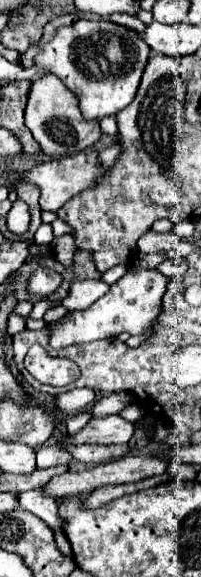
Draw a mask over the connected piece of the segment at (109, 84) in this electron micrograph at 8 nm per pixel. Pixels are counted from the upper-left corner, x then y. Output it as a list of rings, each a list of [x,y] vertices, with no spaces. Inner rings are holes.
[[[77,20],[69,26],[57,28],[53,38],[41,46],[39,54],[33,60],[33,66],[27,70],[17,68],[17,80],[25,78],[33,82],[35,78],[41,78],[43,74],[51,72],[79,98],[81,112],[85,118],[101,120],[105,116],[117,114],[135,98],[149,52],[149,46],[137,32],[131,32],[113,22]],[[123,42],[131,44],[133,60],[127,60],[127,50]],[[113,48],[121,56],[121,60],[117,54],[107,54],[107,50]]]

